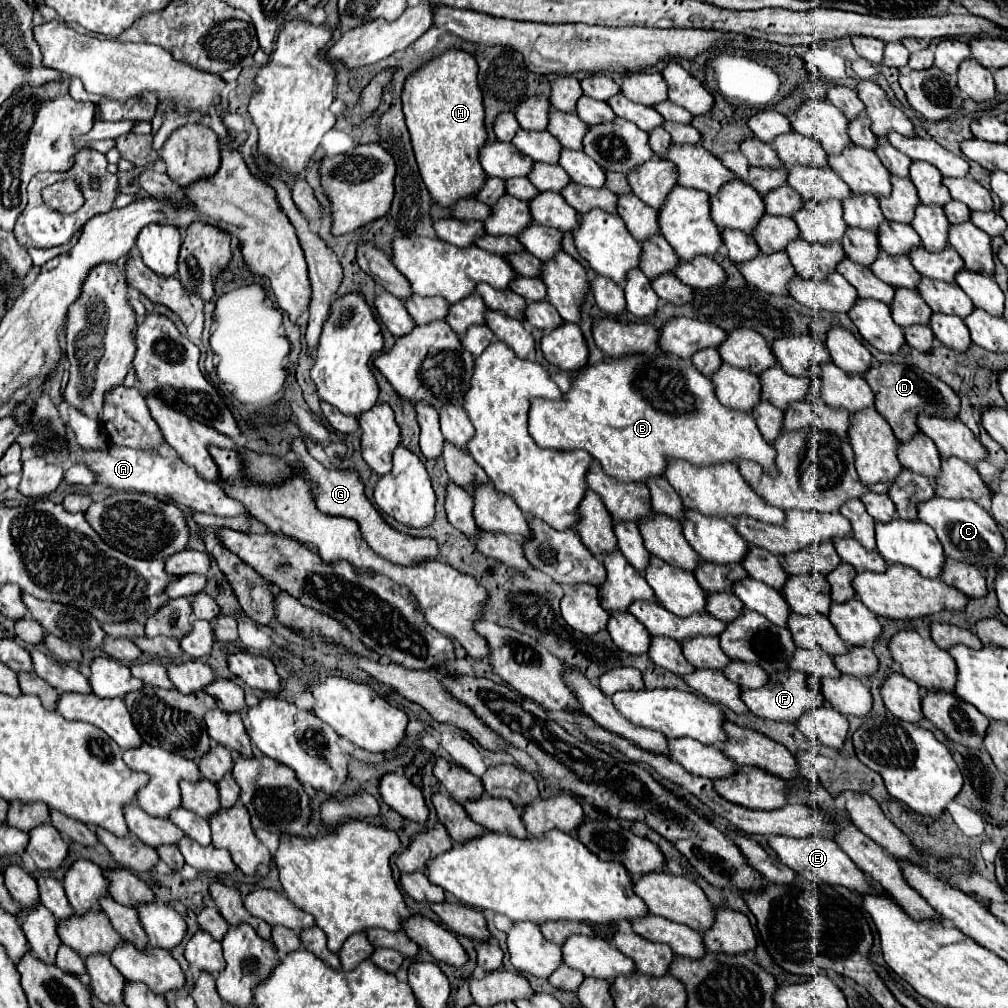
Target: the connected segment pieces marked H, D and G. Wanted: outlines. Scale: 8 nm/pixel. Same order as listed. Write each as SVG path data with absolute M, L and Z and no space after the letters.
M445 51L405 81L401 99L419 173L431 199L445 209L453 209L457 201L475 197L487 181L479 163L479 151L487 141L487 131L475 59L465 51Z
M881 363L879 367L873 365L873 369L865 373L865 379L869 387L875 391L875 409L885 417L885 421L891 425L901 443L909 443L919 433L917 425L919 415L941 417L941 419L959 417L961 409L959 395L955 395L955 391L951 391L947 383L921 371L919 367L907 363Z
M301 439L293 441L293 451L297 455L301 455L301 463L303 467L307 467L307 479L311 483L315 483L315 489L311 491L315 495L315 503L319 507L319 511L327 513L327 515L337 515L337 517L349 517L353 521L359 523L361 531L363 531L363 539L367 541L367 545L381 555L383 559L391 561L391 563L415 563L415 559L429 559L429 557L437 557L437 541L431 537L411 537L405 535L393 527L387 525L387 521L379 515L379 511L371 505L371 501L365 497L363 491L363 483L359 481L355 471L339 471L339 469L325 469L321 463L317 463L305 449L305 443Z

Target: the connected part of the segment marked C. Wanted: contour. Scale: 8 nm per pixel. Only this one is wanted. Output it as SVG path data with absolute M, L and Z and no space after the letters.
M933 497L919 505L919 521L927 523L935 529L945 555L953 561L963 561L969 565L975 565L981 575L985 569L999 569L1001 557L1005 555L1005 539L999 531L997 521L975 501L969 499L945 499L945 497Z

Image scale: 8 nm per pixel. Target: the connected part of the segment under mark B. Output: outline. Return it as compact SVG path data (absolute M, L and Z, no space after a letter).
M631 355L627 359L609 359L585 367L561 401L535 399L529 411L529 433L543 449L587 451L597 459L603 471L619 483L647 483L651 477L663 477L669 461L689 461L695 467L717 463L739 463L743 459L759 463L769 477L777 477L775 449L759 435L755 419L747 413L729 411L715 395L715 385L695 371L691 361L675 355Z

